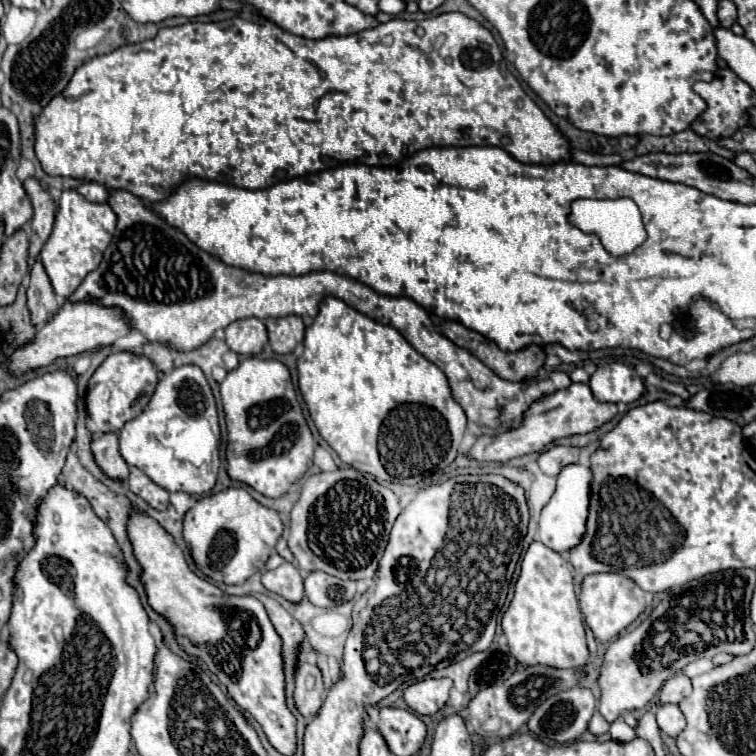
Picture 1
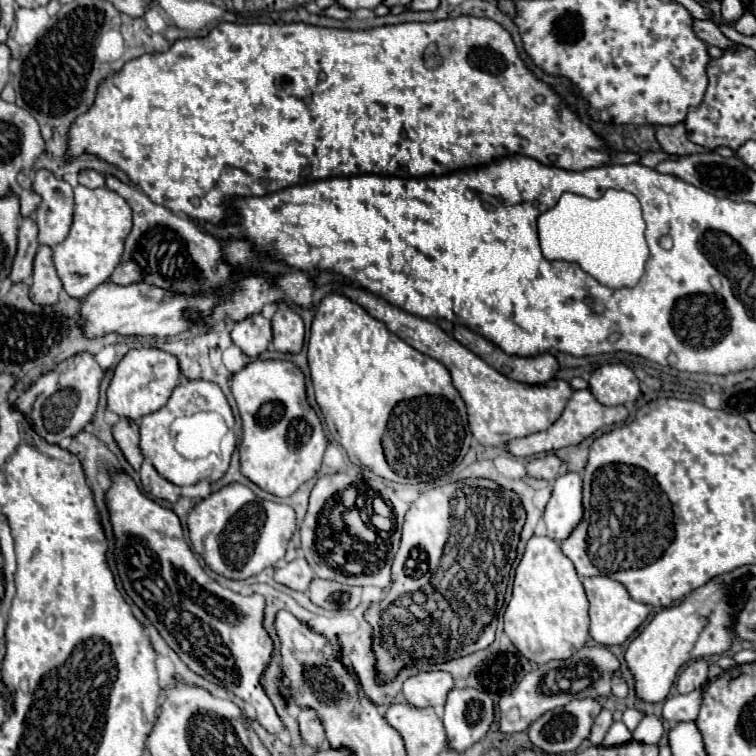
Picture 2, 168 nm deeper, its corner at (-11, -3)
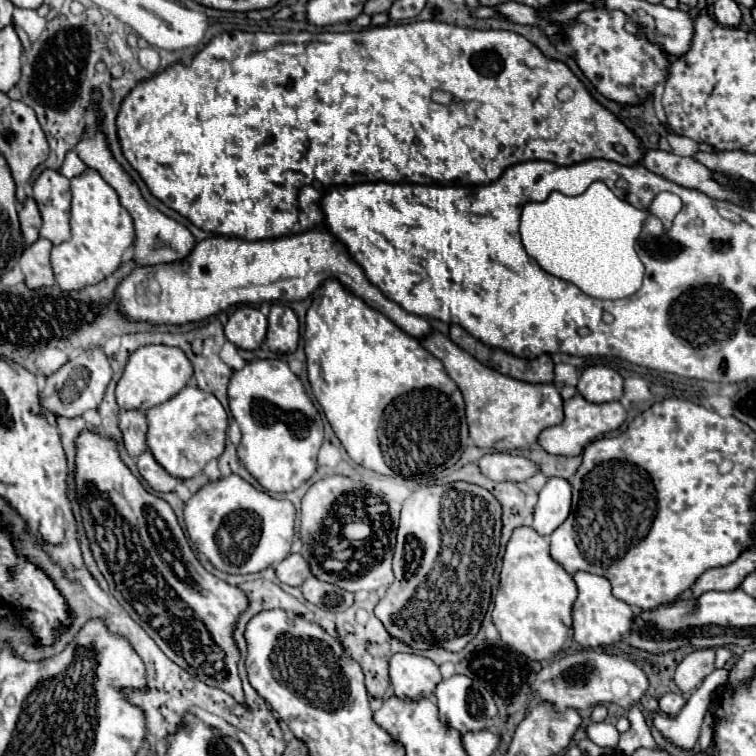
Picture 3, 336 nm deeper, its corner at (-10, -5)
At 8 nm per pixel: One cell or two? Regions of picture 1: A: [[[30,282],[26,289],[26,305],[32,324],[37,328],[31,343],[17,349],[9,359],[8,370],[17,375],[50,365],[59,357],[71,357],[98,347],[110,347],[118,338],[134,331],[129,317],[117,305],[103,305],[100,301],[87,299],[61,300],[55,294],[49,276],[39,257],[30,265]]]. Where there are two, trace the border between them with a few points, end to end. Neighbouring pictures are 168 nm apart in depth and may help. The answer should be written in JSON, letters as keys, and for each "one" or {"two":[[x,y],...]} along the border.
{"A":{"two":[[61,300],[56,310],[37,328]]}}

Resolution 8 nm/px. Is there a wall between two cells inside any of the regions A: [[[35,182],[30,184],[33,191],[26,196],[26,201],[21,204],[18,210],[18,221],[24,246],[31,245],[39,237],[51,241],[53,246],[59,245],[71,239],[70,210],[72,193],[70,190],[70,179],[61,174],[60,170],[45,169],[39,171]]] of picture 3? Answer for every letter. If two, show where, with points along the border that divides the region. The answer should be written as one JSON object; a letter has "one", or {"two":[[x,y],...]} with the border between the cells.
{"A":{"two":[[29,194],[36,202],[41,217],[38,231],[40,236]]}}

